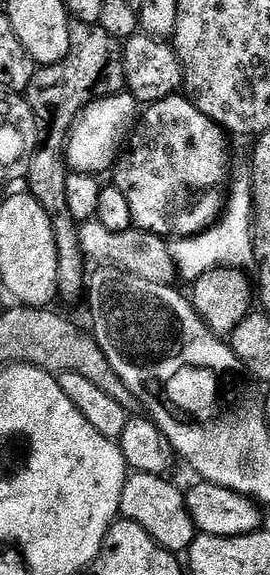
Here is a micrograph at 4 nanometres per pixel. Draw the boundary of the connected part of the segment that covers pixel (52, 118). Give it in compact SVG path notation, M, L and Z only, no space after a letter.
M76 23L71 28L71 47L65 58L54 65L40 66L23 94L37 120L37 146L27 162L27 191L37 200L39 207L47 211L55 231L55 247L59 255L57 289L62 300L71 301L80 295L87 268L79 243L79 225L73 220L71 207L67 207L67 179L71 172L66 157L69 133L78 115L89 104L104 97L113 97L124 89L122 42L107 35L101 25Z

